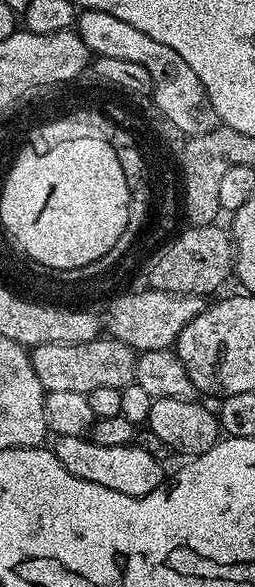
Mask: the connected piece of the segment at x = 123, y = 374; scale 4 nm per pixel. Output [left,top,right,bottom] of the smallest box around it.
[29,335,135,394]

